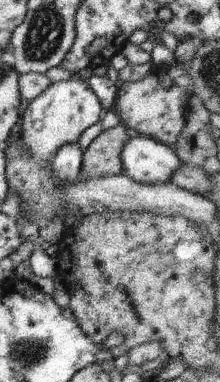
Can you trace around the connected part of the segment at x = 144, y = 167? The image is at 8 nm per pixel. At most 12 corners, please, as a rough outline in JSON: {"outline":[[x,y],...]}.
{"outline":[[135,134],[124,142],[122,173],[166,184],[180,167],[172,147]]}

